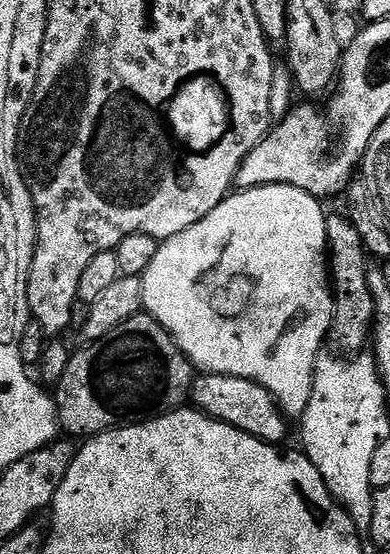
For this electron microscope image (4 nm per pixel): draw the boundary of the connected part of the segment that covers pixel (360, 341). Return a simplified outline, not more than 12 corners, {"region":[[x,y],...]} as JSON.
{"region":[[327,214],[334,288],[329,342],[367,344],[374,321],[368,256],[345,214]]}

